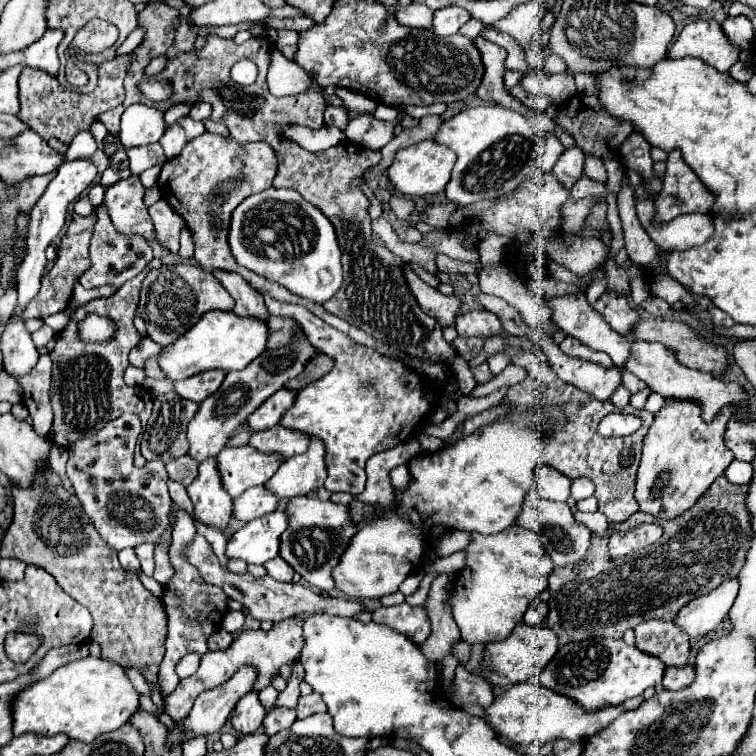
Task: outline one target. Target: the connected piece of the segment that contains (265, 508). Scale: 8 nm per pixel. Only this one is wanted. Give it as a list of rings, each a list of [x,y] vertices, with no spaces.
[[[256,486],[252,490],[246,490],[238,498],[234,498],[232,516],[236,520],[250,522],[268,512],[274,512],[276,506],[278,506],[278,498],[272,498],[272,494],[268,494],[268,490],[264,490],[264,486]]]

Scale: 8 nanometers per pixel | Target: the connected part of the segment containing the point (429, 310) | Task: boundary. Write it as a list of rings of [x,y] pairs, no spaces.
[[[404,264],[402,270],[404,270],[404,278],[408,282],[408,288],[410,288],[412,296],[416,298],[416,302],[420,304],[420,308],[430,318],[434,318],[436,322],[440,322],[442,328],[454,326],[456,316],[460,316],[462,302],[456,296],[444,296],[436,288],[428,286],[426,282],[422,282],[416,276],[416,272],[410,268],[410,264]]]

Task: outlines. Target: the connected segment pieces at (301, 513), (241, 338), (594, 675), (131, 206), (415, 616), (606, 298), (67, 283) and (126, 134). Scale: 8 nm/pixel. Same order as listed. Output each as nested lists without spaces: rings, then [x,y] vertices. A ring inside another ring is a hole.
[[[312,496],[292,498],[286,506],[288,528],[280,536],[280,558],[284,558],[308,584],[320,588],[322,592],[332,590],[330,570],[340,560],[352,534],[356,534],[356,524],[348,516],[348,508],[342,504],[322,502]]]
[[[214,310],[204,314],[200,322],[196,322],[196,326],[192,326],[186,334],[176,338],[176,342],[166,346],[158,356],[158,366],[162,368],[164,376],[170,382],[184,380],[214,368],[224,372],[242,370],[264,352],[266,338],[268,338],[268,328],[264,322],[254,318],[240,318],[234,312]]]
[[[590,638],[562,644],[542,670],[540,684],[574,700],[586,712],[598,712],[604,706],[620,706],[624,700],[640,696],[646,688],[660,686],[664,670],[666,666],[658,658],[636,650],[636,646],[626,646],[624,640]]]
[[[130,176],[128,180],[120,180],[114,186],[106,188],[102,204],[108,208],[110,220],[120,234],[144,236],[153,250],[154,258],[160,259],[170,252],[156,240],[152,218],[144,206],[144,192],[146,188],[138,176]]]
[[[404,602],[390,608],[378,608],[372,612],[372,620],[406,634],[418,646],[424,644],[430,636],[428,614],[424,614],[422,606],[408,606]]]
[[[606,290],[594,304],[592,308],[620,334],[624,334],[628,338],[628,330],[632,330],[632,326],[640,320],[640,314],[628,306],[626,296],[624,302],[616,300],[616,292]]]
[[[74,214],[74,220],[68,228],[68,234],[62,238],[60,246],[58,246],[58,260],[54,262],[54,268],[50,272],[46,272],[42,276],[42,288],[40,292],[32,298],[32,302],[22,310],[22,320],[28,318],[46,318],[50,314],[56,314],[60,310],[64,310],[64,306],[68,304],[70,296],[72,296],[72,288],[74,282],[80,278],[80,274],[84,274],[90,266],[90,254],[88,254],[88,246],[92,240],[92,232],[94,232],[94,224],[96,224],[96,214],[84,218]]]
[[[134,104],[126,108],[120,122],[120,142],[124,148],[146,146],[158,142],[164,134],[164,114],[146,104]]]

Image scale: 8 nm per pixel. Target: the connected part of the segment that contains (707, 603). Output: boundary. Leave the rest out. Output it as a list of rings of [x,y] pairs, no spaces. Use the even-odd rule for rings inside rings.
[[[730,578],[724,582],[724,586],[718,586],[712,592],[694,598],[690,604],[686,604],[674,620],[684,626],[690,638],[700,638],[712,632],[726,618],[728,610],[732,608],[732,602],[736,600],[736,594],[738,580]]]

